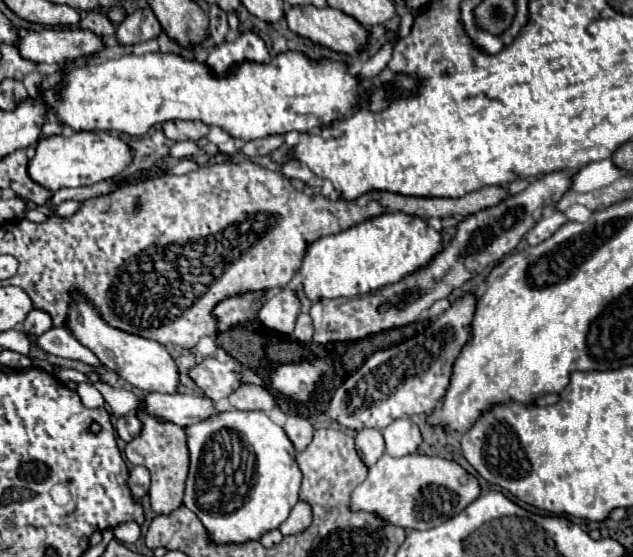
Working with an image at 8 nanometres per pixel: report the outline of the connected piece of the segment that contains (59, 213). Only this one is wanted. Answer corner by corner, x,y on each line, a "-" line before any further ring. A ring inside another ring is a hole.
61,202
59,206
53,206
53,216
57,218
69,218
79,210
79,202

